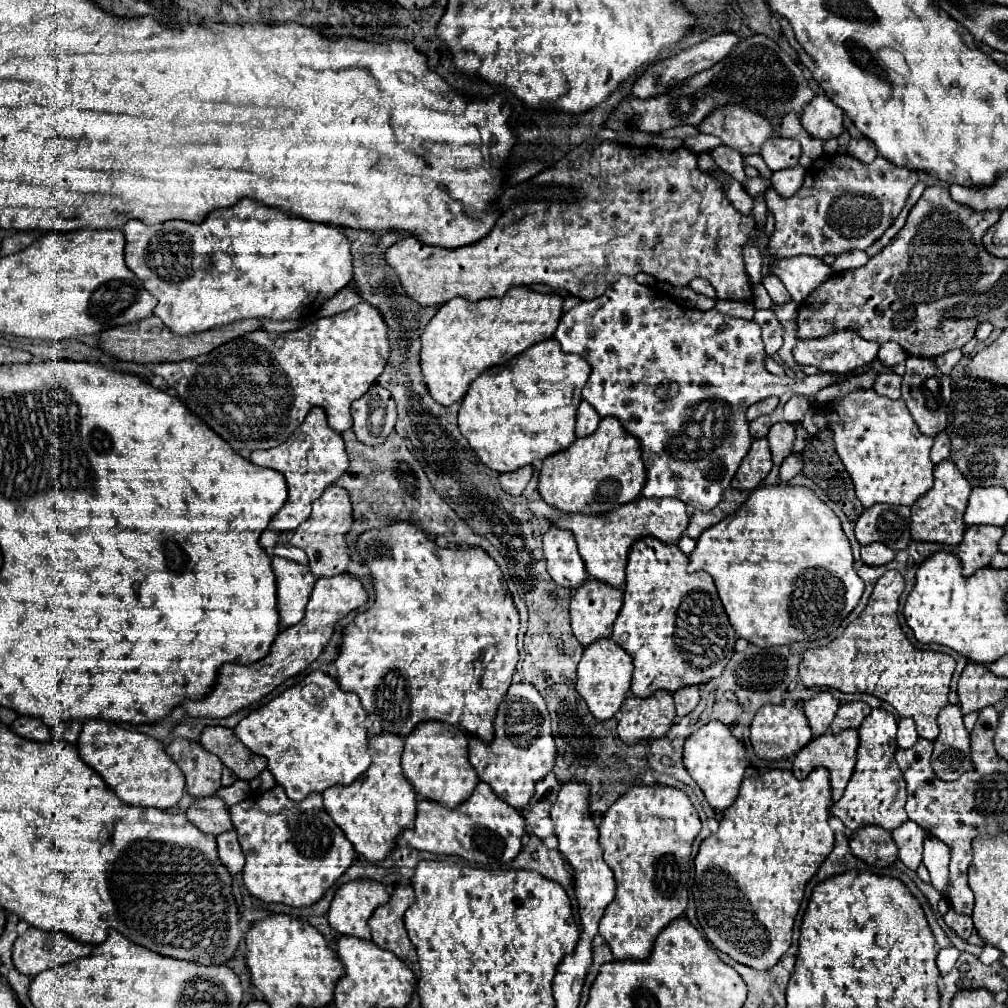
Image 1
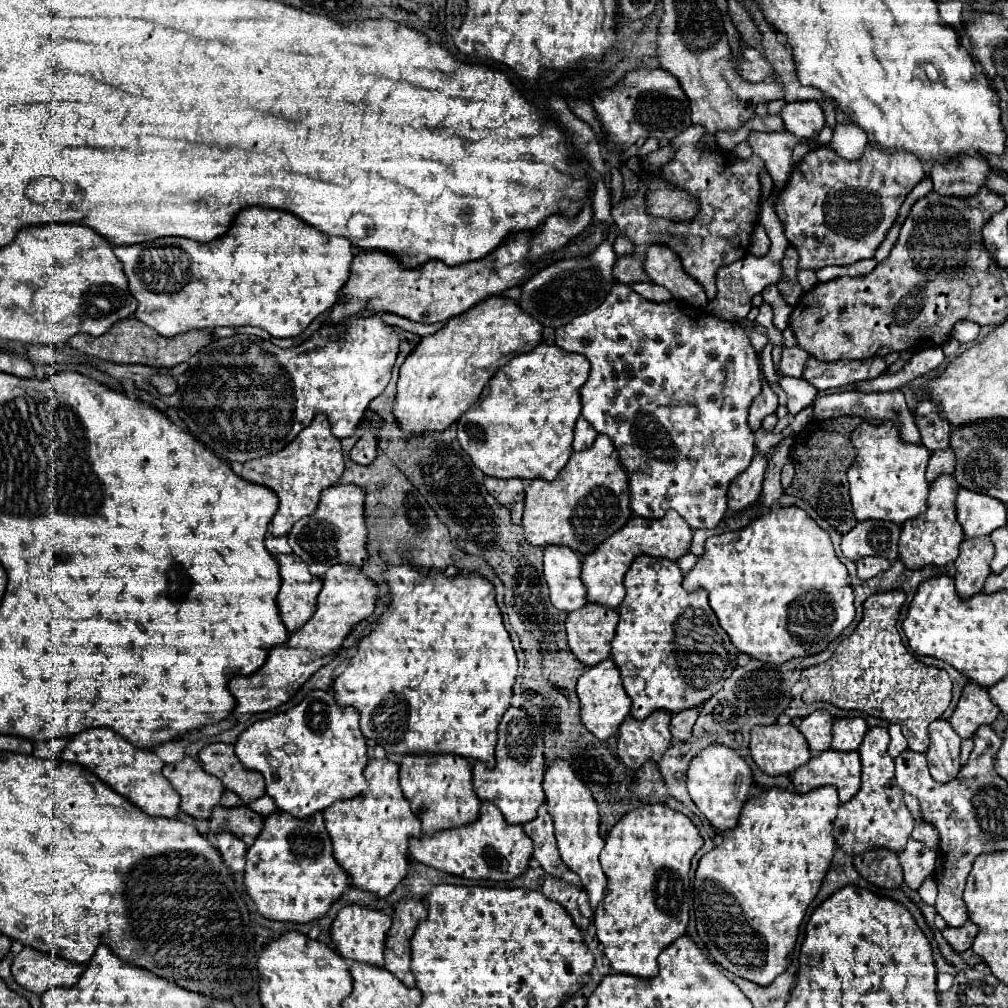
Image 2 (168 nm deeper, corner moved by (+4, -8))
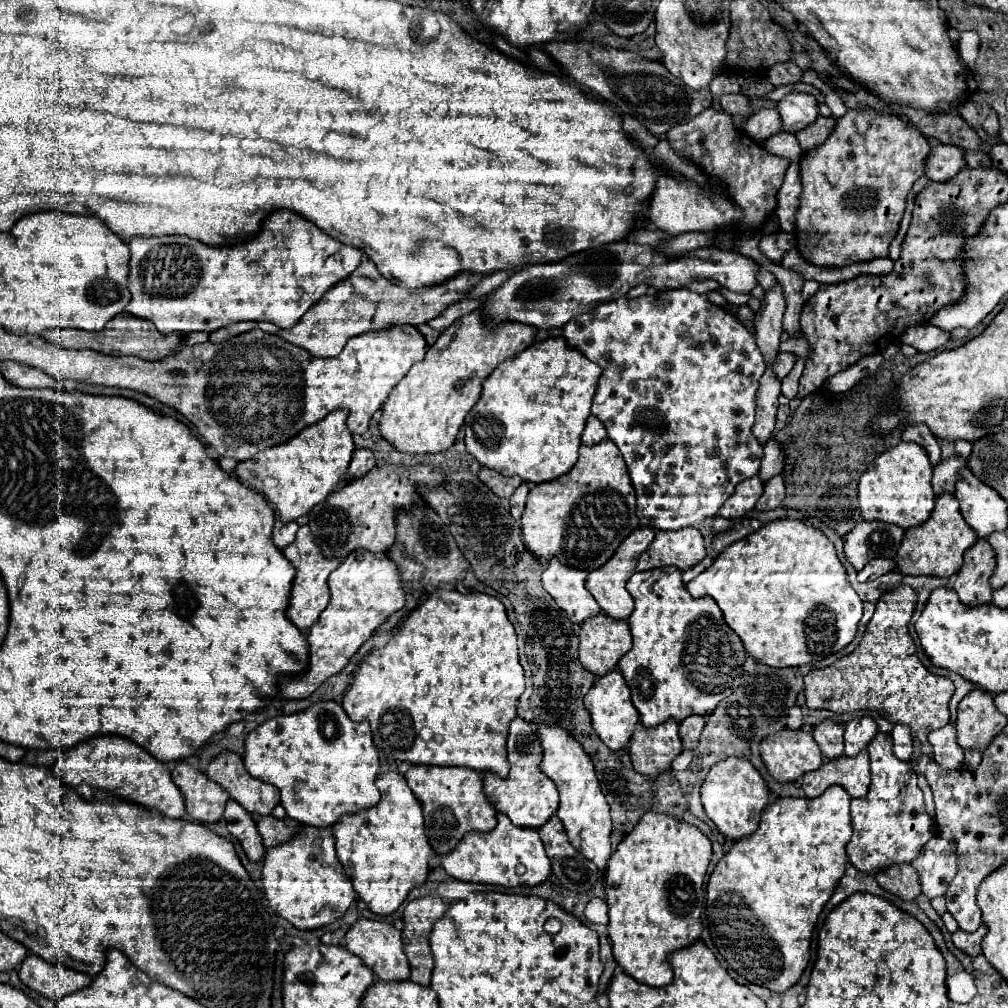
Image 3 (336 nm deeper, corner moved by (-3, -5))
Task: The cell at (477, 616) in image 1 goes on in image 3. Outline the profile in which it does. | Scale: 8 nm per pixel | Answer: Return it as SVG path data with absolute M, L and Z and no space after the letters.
M469 590L467 594L461 592L433 592L427 596L427 600L423 604L419 604L405 620L403 624L393 632L393 636L389 638L389 642L383 648L373 650L367 658L365 664L359 666L357 672L353 672L353 682L347 688L345 696L343 696L343 710L347 712L347 716L355 722L361 720L369 720L371 730L373 730L373 742L379 750L383 750L387 756L395 758L395 760L407 760L411 764L437 764L437 766L467 766L473 770L487 770L487 772L495 772L501 778L505 778L509 774L509 764L507 764L507 752L505 752L505 742L507 742L507 730L509 730L509 722L517 716L515 708L517 708L517 700L525 690L525 678L523 678L523 668L519 664L519 654L517 654L517 634L513 624L509 622L507 614L505 614L505 606L489 594L477 592L477 590Z

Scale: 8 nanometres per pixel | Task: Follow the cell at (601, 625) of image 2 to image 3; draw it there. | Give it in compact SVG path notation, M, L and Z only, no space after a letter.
M599 612L599 616L581 624L579 660L595 676L611 672L629 648L631 632L625 620L615 620Z

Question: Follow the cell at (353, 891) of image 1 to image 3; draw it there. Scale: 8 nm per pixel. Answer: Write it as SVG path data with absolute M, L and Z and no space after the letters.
M359 918L345 934L345 948L351 954L359 956L363 960L363 964L369 966L379 980L407 980L409 978L409 962L403 952L401 930L395 928L395 924Z

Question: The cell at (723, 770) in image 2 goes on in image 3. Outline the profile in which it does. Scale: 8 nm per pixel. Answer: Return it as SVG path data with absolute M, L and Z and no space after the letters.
M731 756L719 764L713 764L707 772L701 788L701 802L717 830L731 840L739 840L757 830L759 814L769 802L769 788L749 760Z

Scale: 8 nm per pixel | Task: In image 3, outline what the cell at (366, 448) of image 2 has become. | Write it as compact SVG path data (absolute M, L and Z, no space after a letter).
M355 450L349 466L349 478L361 478L371 468L375 468L375 456L371 456L369 450Z

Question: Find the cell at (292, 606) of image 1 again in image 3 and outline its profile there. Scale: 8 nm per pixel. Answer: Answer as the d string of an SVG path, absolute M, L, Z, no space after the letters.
M301 526L299 532L297 532L297 538L283 550L283 554L287 556L287 560L295 566L297 574L295 574L295 580L293 580L293 588L291 588L291 598L289 598L289 608L287 608L287 618L301 630L309 630L319 614L327 608L329 604L329 588L327 588L327 578L329 578L329 572L333 572L337 566L339 566L339 560L327 560L321 556L319 548L315 546L313 542L313 536L309 532L307 526Z

